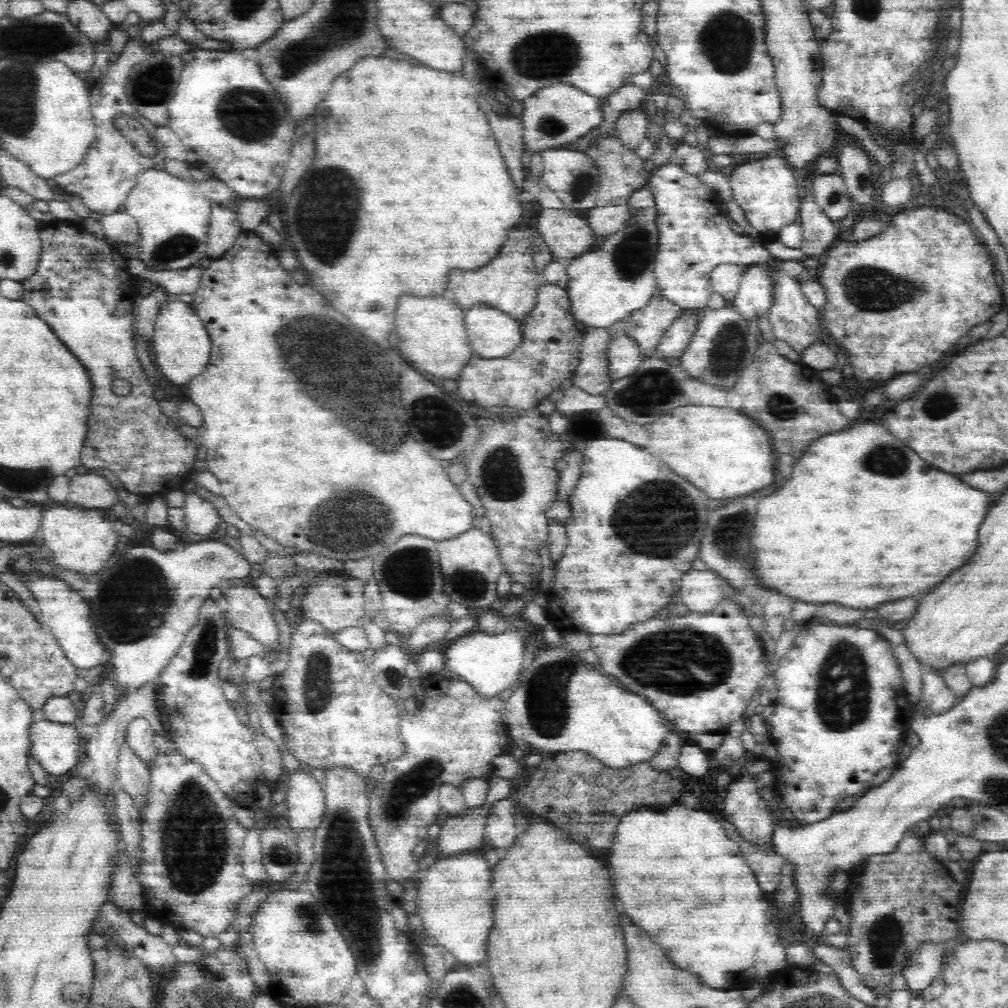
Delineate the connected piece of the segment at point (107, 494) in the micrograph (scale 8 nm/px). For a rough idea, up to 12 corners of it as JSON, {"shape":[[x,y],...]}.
{"shape":[[100,471],[69,479],[72,504],[109,509],[116,486]]}

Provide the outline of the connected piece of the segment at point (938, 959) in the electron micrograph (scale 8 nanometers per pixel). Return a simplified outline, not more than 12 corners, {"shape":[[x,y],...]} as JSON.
{"shape":[[928,944],[901,971],[906,990],[918,995],[941,974],[944,949]]}

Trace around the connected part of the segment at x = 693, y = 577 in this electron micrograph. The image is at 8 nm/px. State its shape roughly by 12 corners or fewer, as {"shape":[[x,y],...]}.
{"shape":[[712,571],[682,575],[682,611],[707,615],[724,599]]}

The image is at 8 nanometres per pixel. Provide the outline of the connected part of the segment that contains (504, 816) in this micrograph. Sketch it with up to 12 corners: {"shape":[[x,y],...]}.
{"shape":[[504,800],[488,819],[482,833],[488,849],[504,852],[519,828]]}

